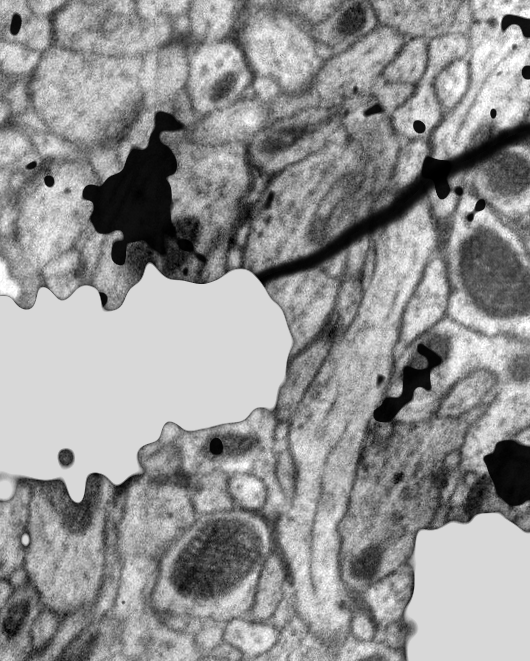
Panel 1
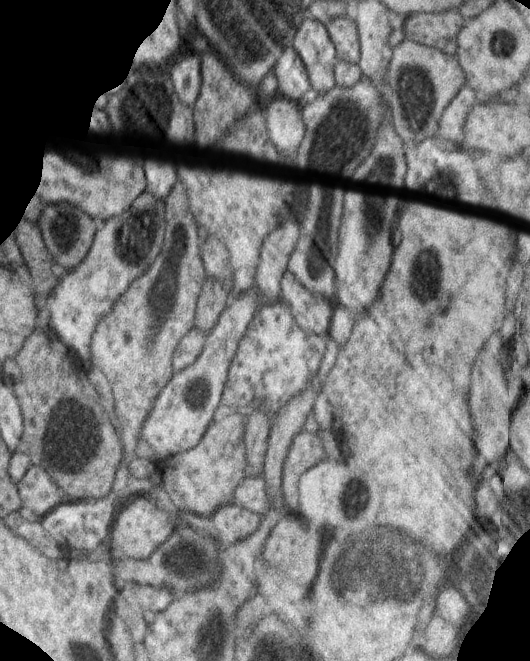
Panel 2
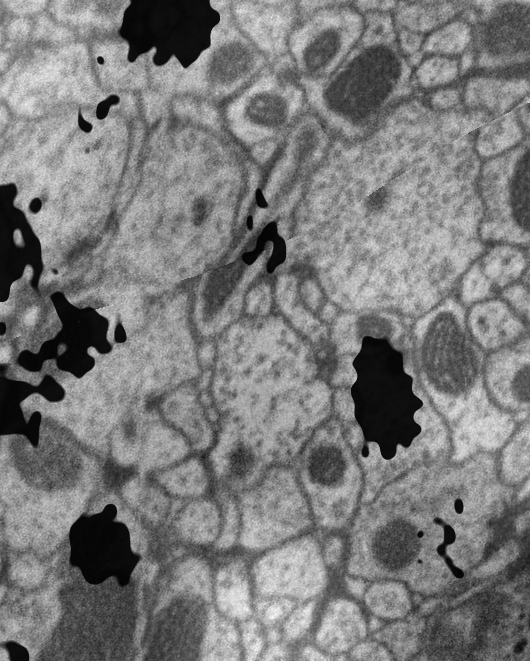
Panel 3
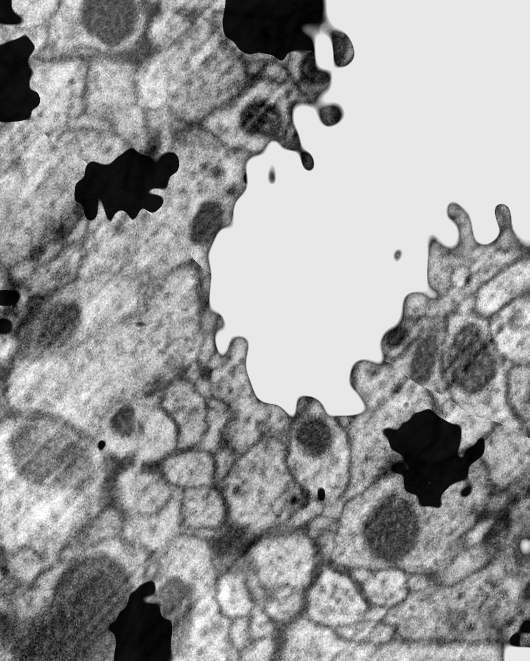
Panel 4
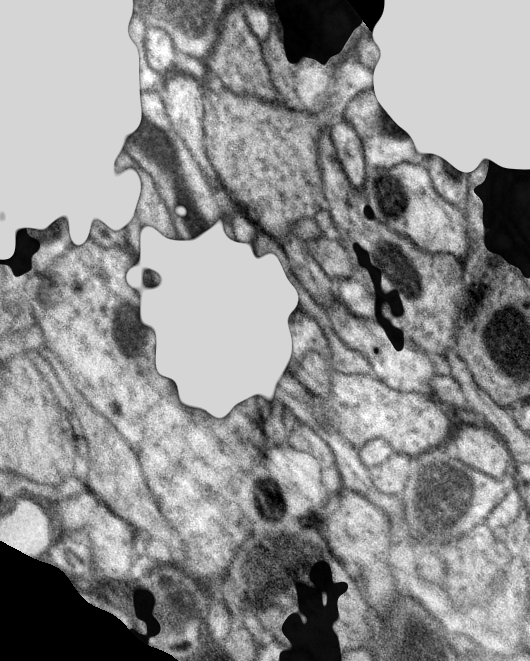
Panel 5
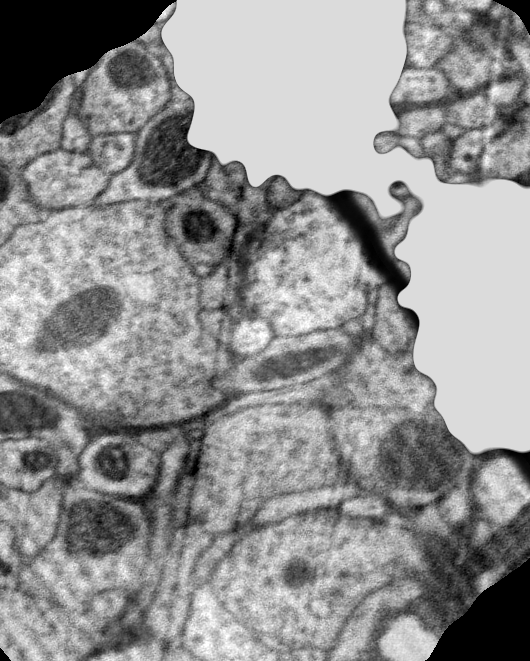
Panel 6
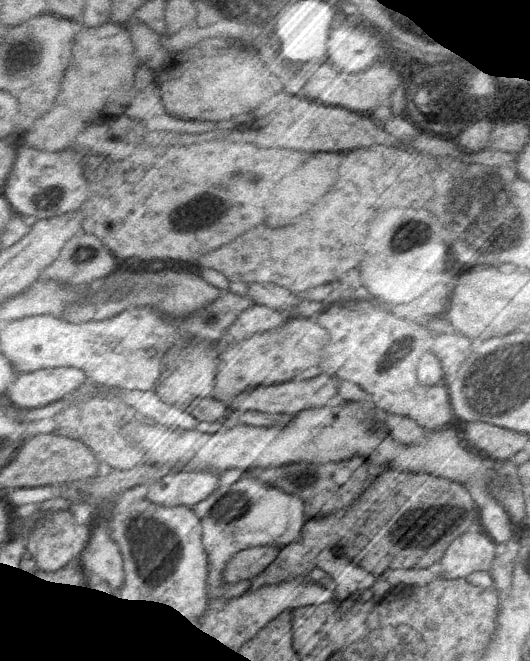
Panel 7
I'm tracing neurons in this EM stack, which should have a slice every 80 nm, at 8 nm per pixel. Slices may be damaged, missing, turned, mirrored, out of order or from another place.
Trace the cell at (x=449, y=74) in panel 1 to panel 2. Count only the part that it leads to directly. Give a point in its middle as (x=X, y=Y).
(x=292, y=82)

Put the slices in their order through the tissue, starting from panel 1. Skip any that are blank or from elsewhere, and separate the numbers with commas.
1, 7, 5, 2, 4, 3, 6

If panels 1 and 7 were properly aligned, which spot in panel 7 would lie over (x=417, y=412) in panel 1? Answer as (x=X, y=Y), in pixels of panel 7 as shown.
(x=295, y=511)

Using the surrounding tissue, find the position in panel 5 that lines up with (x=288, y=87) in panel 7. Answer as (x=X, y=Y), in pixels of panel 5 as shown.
(x=74, y=484)

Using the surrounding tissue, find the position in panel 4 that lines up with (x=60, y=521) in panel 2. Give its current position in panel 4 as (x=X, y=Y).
(x=354, y=600)

